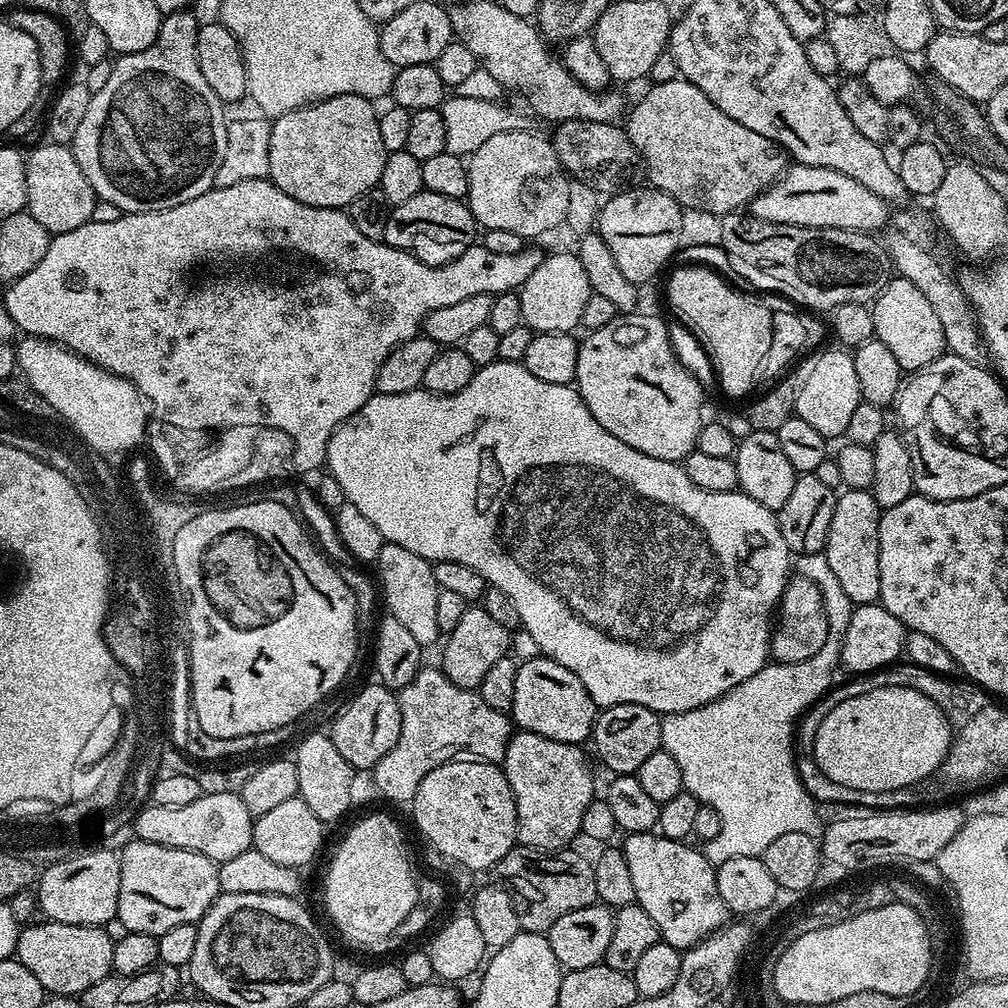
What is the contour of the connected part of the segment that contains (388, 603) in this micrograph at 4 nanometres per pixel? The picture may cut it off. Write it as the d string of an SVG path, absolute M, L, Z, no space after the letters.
M385 542L382 546L382 554L374 562L374 569L380 575L378 578L378 588L382 593L382 604L386 609L387 615L393 616L406 630L421 644L428 646L436 639L441 639L442 633L438 630L438 594L440 587L436 584L436 579L432 573L432 564L423 560L418 554L410 554L397 544Z

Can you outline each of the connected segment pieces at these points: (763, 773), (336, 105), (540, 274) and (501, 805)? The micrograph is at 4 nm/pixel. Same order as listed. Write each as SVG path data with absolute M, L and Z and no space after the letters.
M815 552L814 554L802 554L801 556L796 556L794 560L794 572L795 575L801 576L802 578L806 578L807 580L813 580L813 582L818 586L818 591L822 594L822 606L826 610L826 618L828 619L828 638L829 640L824 643L822 646L822 650L818 650L818 654L814 654L814 658L806 658L802 662L798 662L794 666L794 670L776 670L780 672L771 672L771 667L766 666L762 670L758 670L758 674L754 674L750 678L746 678L746 682L742 682L738 686L734 686L730 689L726 694L722 694L719 696L714 702L710 702L706 706L698 706L694 710L686 710L685 712L670 712L667 713L660 721L660 743L662 745L663 751L670 753L674 758L674 762L678 762L678 770L682 770L682 782L684 783L684 791L690 793L692 797L696 800L699 800L701 804L708 804L714 810L718 810L718 818L722 818L722 830L718 834L718 838L714 838L713 840L707 841L703 845L702 851L705 858L711 862L712 865L721 864L722 862L726 862L726 858L742 858L743 856L758 856L763 857L764 851L766 850L766 846L770 846L770 842L774 842L774 838L779 838L782 834L806 834L807 836L815 836L817 838L823 837L825 825L823 823L820 824L820 812L818 809L817 801L812 799L812 795L808 793L806 790L806 786L802 786L802 782L800 781L800 772L796 769L796 756L794 755L794 733L797 731L798 728L798 721L803 717L804 713L808 711L809 708L812 707L813 704L816 703L817 700L820 699L821 696L824 695L825 692L828 691L829 688L833 687L834 679L832 680L832 675L835 674L836 668L839 669L841 667L841 660L840 660L840 648L841 648L841 640L843 639L844 635L846 634L847 626L850 625L850 618L851 614L854 609L854 605L852 600L848 595L842 591L842 585L838 582L838 578L834 575L834 570L830 570L830 562L826 562L826 558L824 557L823 552Z
M338 94L305 108L290 110L271 121L270 170L267 179L290 198L315 208L347 209L354 198L366 194L379 185L386 155L382 146L382 133L378 130L377 105L358 94Z
M575 251L556 252L553 256L545 255L538 270L534 270L530 278L526 278L526 282L518 291L524 323L536 334L572 332L579 329L582 309L592 297L590 278L586 278L586 270Z
M453 758L422 778L410 801L416 828L441 857L475 870L495 869L517 843L516 799L499 763Z

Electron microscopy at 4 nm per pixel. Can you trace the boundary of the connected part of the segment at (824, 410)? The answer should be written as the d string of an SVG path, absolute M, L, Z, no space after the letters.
M840 346L835 347L829 352L817 351L811 357L814 367L812 373L808 375L808 381L803 384L802 391L798 393L795 411L795 415L800 416L802 422L814 426L814 430L818 430L818 434L822 434L825 438L843 437L846 425L854 415L854 409L862 402L852 352Z

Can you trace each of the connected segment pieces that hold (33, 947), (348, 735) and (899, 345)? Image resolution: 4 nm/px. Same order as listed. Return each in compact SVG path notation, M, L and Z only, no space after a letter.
M47 920L42 925L21 927L15 959L42 982L45 993L76 998L90 990L94 982L102 982L102 978L113 975L115 945L102 926L70 926L66 922Z
M373 682L369 688L364 688L340 713L332 724L330 735L334 746L338 746L338 754L350 762L353 769L372 770L377 762L387 754L398 742L400 723L398 696L393 689L384 687L379 682Z
M897 275L889 280L888 285L871 301L870 307L874 318L875 339L881 340L890 349L890 354L894 354L898 366L905 373L917 372L922 366L945 355L942 325L938 323L929 300L913 283L906 282L906 278Z

